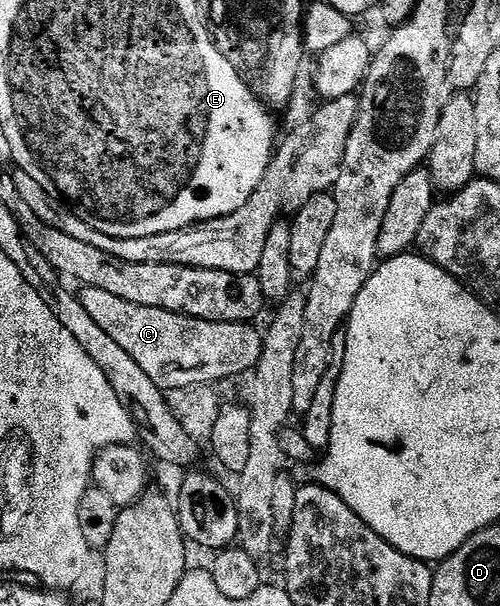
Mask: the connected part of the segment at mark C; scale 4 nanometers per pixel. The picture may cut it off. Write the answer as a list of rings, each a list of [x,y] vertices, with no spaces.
[[[82,287],[80,298],[84,309],[92,316],[92,321],[116,341],[116,345],[121,345],[156,381],[156,385],[167,392],[177,387],[204,386],[206,384],[218,385],[221,379],[230,379],[233,375],[242,375],[253,372],[260,361],[262,351],[263,334],[257,332],[253,325],[249,323],[217,323],[216,321],[204,321],[196,317],[188,317],[180,313],[172,313],[164,309],[148,309],[140,305],[132,305],[120,297],[115,297],[113,293],[107,293],[105,289],[92,289]]]

